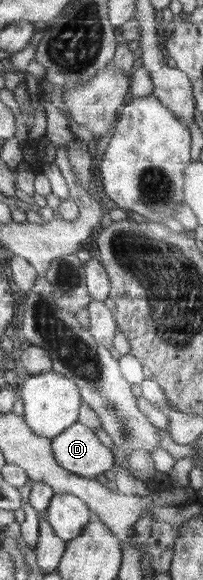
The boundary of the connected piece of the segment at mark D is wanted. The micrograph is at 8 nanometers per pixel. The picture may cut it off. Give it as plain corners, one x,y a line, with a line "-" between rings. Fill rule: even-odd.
80,422
53,439
53,451
62,468
84,478
102,477
114,468
113,450
100,442
93,428

